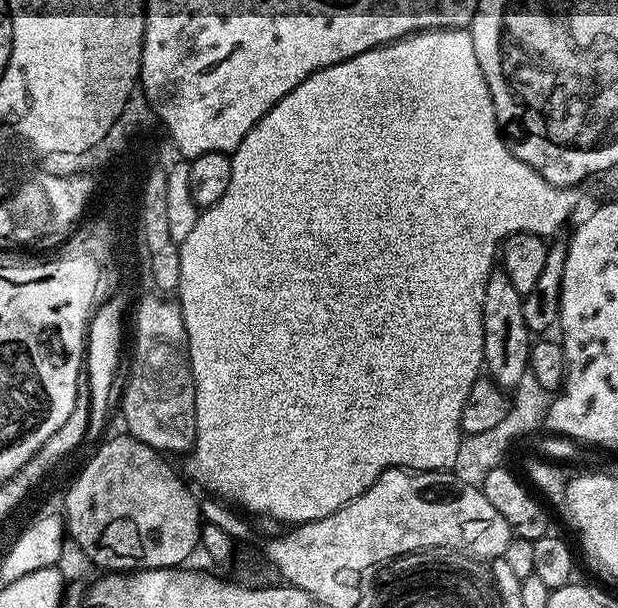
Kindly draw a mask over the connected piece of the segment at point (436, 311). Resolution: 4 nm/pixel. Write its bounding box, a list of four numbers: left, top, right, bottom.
[176,27,579,523]

